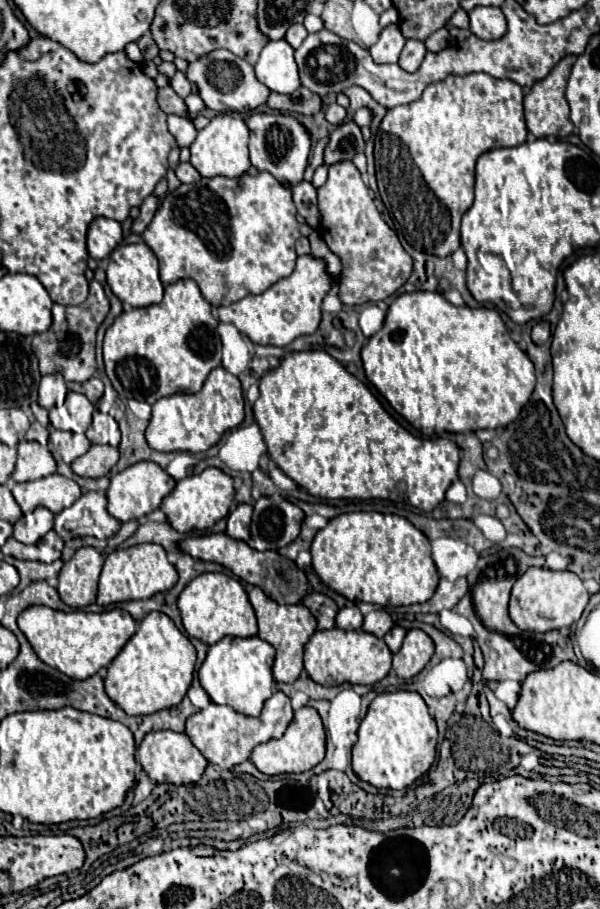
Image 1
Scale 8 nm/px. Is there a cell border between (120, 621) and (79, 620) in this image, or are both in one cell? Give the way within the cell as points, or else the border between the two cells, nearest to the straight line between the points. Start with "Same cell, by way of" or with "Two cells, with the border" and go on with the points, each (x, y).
Same cell, by way of (120, 626), (114, 631), (85, 621)

